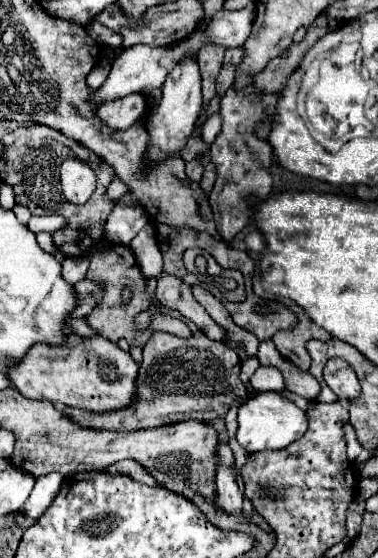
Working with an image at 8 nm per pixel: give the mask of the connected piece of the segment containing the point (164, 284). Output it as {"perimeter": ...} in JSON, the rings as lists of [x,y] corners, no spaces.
{"perimeter":[[[163,273],[163,277],[157,279],[155,295],[163,307],[179,311],[185,319],[193,321],[209,339],[215,339],[215,341],[225,339],[225,331],[221,331],[215,325],[215,321],[209,317],[209,313],[195,301],[191,287],[185,285],[181,279],[177,279],[169,273]]]}

